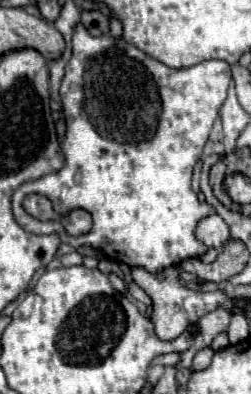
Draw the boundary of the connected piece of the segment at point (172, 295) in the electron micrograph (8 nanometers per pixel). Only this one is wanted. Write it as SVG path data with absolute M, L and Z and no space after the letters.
M131 268L131 278L137 286L141 286L153 300L153 316L151 322L155 324L155 334L166 341L171 341L185 332L185 328L189 326L189 322L197 322L199 316L215 310L217 306L223 308L231 308L231 300L227 298L225 292L217 290L217 292L197 292L197 290L189 290L187 286L183 286L179 282L179 272L181 268L169 268L163 272L163 278L155 278L153 274L149 274L143 268Z

